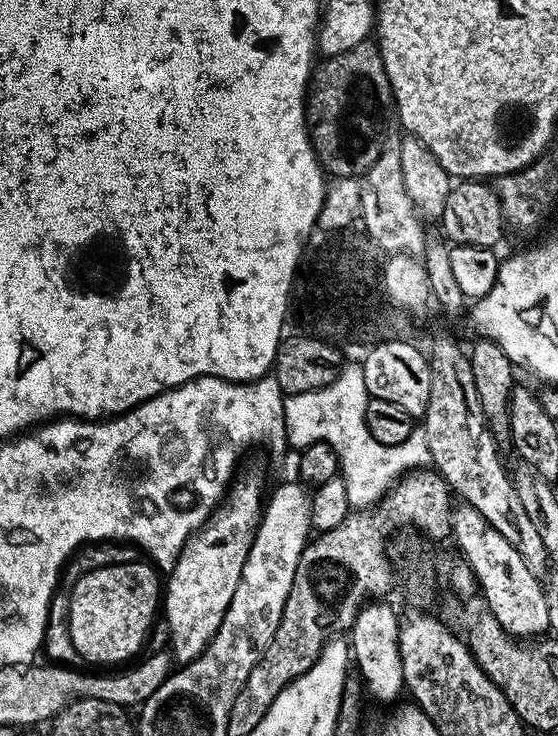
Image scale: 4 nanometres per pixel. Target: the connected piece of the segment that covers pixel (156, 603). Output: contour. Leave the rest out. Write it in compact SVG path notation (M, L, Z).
M151 563L111 564L98 570L90 570L76 580L68 593L68 629L74 650L78 650L81 661L92 664L116 664L119 660L131 661L136 651L148 636L152 619L158 616L162 604L162 580Z

